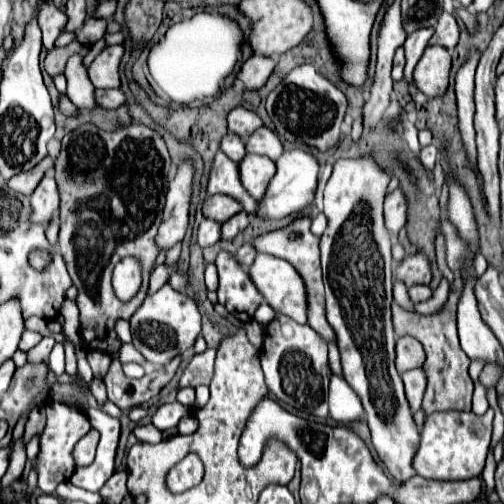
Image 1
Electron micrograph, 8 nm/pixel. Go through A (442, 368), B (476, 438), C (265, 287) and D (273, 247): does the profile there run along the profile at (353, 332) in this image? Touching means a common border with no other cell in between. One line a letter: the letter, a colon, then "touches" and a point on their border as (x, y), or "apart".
A: touches (392, 320)
B: touches (415, 453)
C: apart
D: touches (324, 291)

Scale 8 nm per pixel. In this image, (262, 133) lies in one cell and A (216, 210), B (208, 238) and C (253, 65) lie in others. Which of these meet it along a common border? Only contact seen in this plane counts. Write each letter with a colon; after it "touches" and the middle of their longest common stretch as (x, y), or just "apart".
A: apart
B: apart
C: apart

